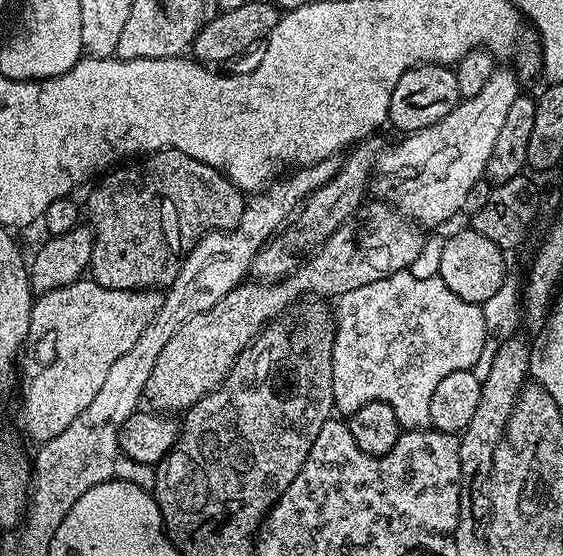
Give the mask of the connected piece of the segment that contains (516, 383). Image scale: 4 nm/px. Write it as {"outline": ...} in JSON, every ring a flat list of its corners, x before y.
{"outline":[[521,336,503,338,497,343,492,369,482,382,480,401,476,404,476,412,472,420,462,429,458,438,458,451,462,461,463,471,478,470,493,462,494,453,498,447,498,441,502,439,502,431,506,429,508,420,512,416,514,399,522,391,522,387,527,385,530,373,530,348,531,343,526,342]]}

